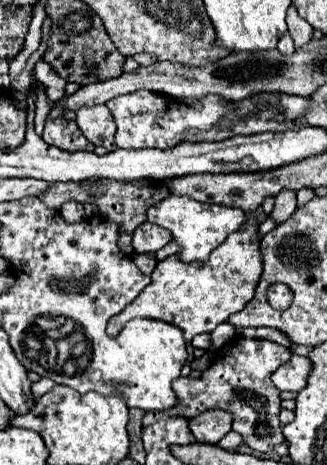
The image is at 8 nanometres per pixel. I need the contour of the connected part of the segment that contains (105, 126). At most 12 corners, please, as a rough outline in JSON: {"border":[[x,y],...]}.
{"border":[[106,105],[82,107],[76,123],[84,137],[116,149],[116,125]]}

